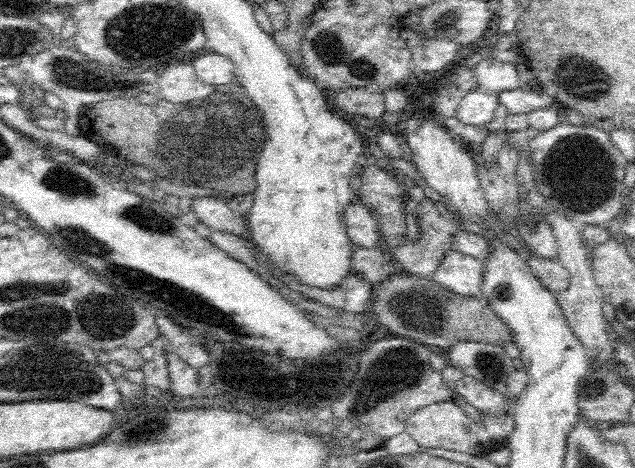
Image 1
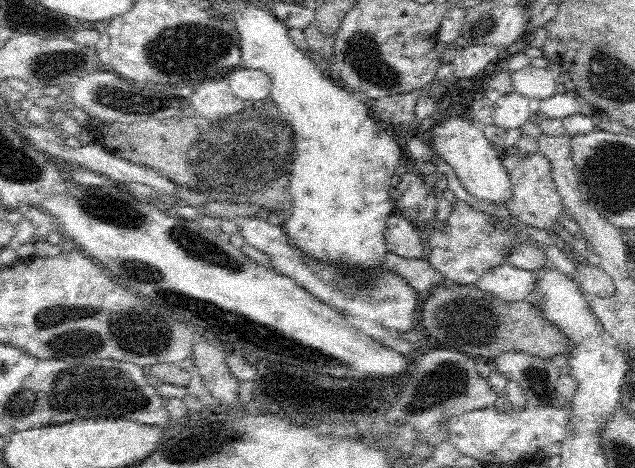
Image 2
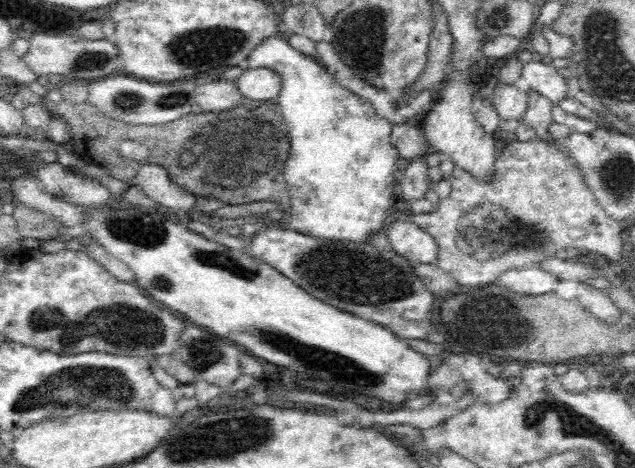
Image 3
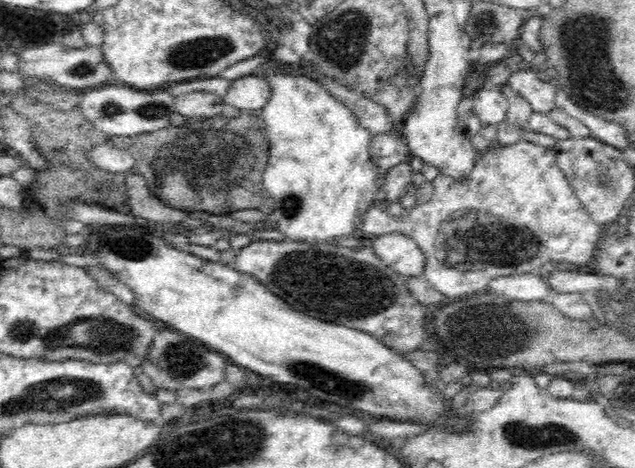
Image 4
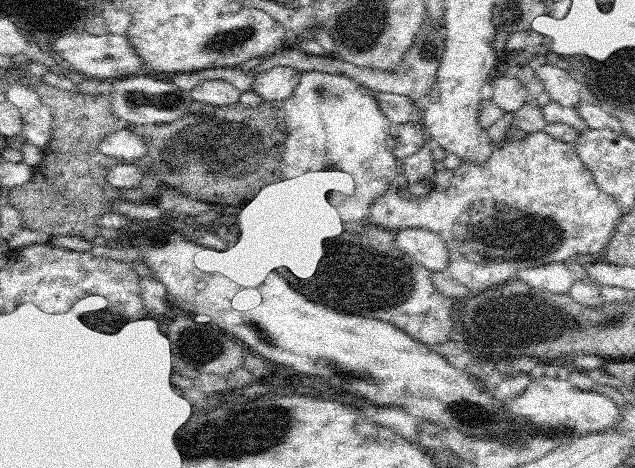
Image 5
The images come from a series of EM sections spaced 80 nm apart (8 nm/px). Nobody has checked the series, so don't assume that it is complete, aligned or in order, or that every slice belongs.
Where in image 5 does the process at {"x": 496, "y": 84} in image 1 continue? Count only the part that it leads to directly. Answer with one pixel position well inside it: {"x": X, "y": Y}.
{"x": 563, "y": 87}

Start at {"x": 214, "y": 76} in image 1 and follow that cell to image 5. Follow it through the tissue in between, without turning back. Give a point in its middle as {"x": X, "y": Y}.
{"x": 277, "y": 84}

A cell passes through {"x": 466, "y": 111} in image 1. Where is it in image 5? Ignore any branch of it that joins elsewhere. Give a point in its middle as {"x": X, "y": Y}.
{"x": 509, "y": 95}

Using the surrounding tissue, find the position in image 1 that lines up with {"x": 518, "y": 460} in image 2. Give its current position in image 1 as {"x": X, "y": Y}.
{"x": 473, "y": 452}

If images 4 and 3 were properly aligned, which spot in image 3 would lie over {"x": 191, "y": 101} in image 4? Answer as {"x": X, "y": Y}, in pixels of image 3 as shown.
{"x": 210, "y": 91}

